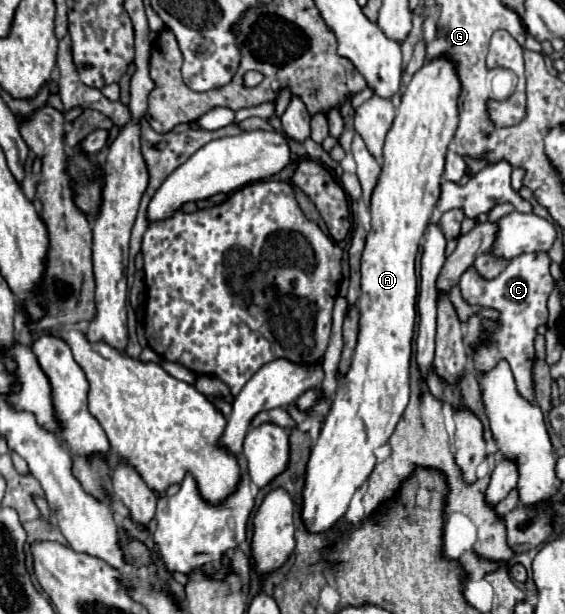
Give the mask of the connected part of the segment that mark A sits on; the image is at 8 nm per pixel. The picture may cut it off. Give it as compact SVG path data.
M435 59L423 65L411 79L403 95L395 121L387 133L383 149L383 169L371 197L371 231L361 257L361 297L359 297L359 339L353 363L341 387L333 397L331 411L321 427L319 439L311 451L305 487L301 521L309 533L329 533L347 513L355 491L369 479L375 469L375 449L385 445L393 435L409 401L409 361L412 357L415 303L417 303L417 275L415 257L419 253L421 237L431 221L433 209L441 195L441 175L445 171L445 153L457 131L457 97L461 85L455 67L447 59Z

